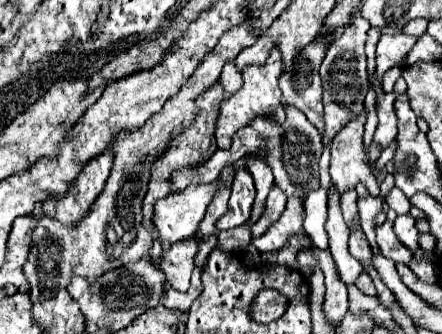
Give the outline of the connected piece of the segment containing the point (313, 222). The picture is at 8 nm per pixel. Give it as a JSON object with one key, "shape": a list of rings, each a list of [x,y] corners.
{"shape":[[[316,189],[304,201],[304,229],[318,249],[328,249],[328,233],[324,229],[328,215],[328,193]]]}

